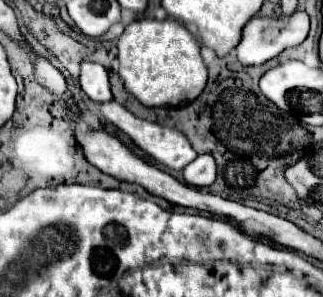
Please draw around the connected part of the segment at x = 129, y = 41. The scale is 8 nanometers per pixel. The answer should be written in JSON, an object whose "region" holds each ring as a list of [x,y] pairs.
{"region":[[[137,19],[129,23],[117,43],[119,75],[125,89],[145,107],[179,107],[195,101],[207,85],[207,67],[199,55],[200,44],[203,45],[199,31],[191,23],[175,19]]]}

